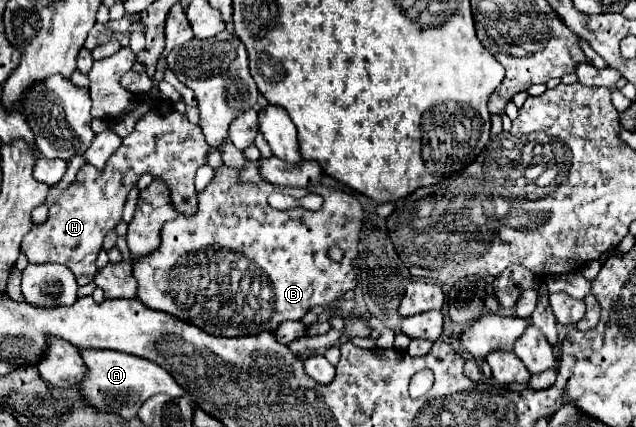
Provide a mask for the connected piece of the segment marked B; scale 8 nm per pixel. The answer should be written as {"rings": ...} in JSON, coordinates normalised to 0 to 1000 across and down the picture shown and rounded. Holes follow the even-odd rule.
{"rings":[[[392,379],[382,398],[366,398],[366,393],[357,393],[357,389],[344,393],[341,407],[338,407],[338,417],[335,417],[335,426],[332,426],[322,445],[311,450],[310,454],[310,501],[307,501],[307,506],[297,506],[297,511],[294,511],[294,506],[278,506],[275,515],[259,520],[259,534],[253,539],[253,576],[250,576],[244,590],[237,590],[234,600],[228,600],[225,609],[215,609],[215,614],[212,614],[212,623],[209,623],[209,646],[212,646],[215,660],[219,660],[219,703],[222,703],[228,717],[241,721],[241,726],[253,726],[253,731],[263,731],[263,735],[269,735],[269,740],[275,740],[275,745],[281,745],[281,749],[291,749],[291,754],[297,754],[297,759],[307,759],[307,763],[313,763],[316,773],[322,773],[325,782],[373,792],[373,787],[398,787],[398,782],[410,782],[410,778],[417,778],[417,773],[432,773],[432,768],[436,768],[442,754],[448,754],[448,749],[473,749],[473,745],[476,745],[489,721],[495,721],[495,717],[508,717],[508,712],[517,712],[517,707],[524,707],[527,698],[539,693],[542,684],[555,679],[558,665],[561,665],[561,646],[558,646],[558,632],[555,632],[552,614],[555,614],[555,604],[561,600],[561,571],[564,571],[564,548],[568,548],[568,529],[571,529],[571,487],[568,487],[564,468],[561,468],[555,454],[549,454],[549,450],[536,450],[536,445],[511,440],[511,436],[505,436],[505,431],[495,431],[495,436],[489,436],[489,440],[439,440],[445,454],[454,454],[454,459],[464,459],[464,464],[473,464],[473,459],[480,459],[480,454],[486,454],[486,450],[495,450],[495,454],[505,454],[511,473],[508,473],[508,482],[505,482],[502,492],[495,492],[495,496],[480,492],[480,487],[470,487],[470,482],[461,487],[461,492],[429,492],[429,487],[423,482],[423,473],[420,473],[420,454],[426,454],[429,445],[436,445],[436,436],[423,431],[420,422],[414,422],[414,417],[407,412],[407,384],[401,384],[401,379]],[[338,576],[344,576],[344,585],[376,590],[376,595],[388,600],[392,609],[398,609],[401,618],[407,618],[407,628],[414,632],[417,651],[426,660],[426,674],[392,674],[392,679],[369,684],[373,693],[363,698],[363,684],[351,684],[351,660],[347,660],[347,665],[338,665],[338,670],[335,670],[335,665],[278,665],[278,646],[275,646],[275,637],[278,637],[281,600],[297,595],[297,590],[313,590],[313,585],[322,585],[322,581],[338,581]],[[517,576],[533,576],[533,581],[539,581],[539,585],[542,585],[542,604],[539,604],[536,614],[524,614],[524,609],[514,600]]]}

